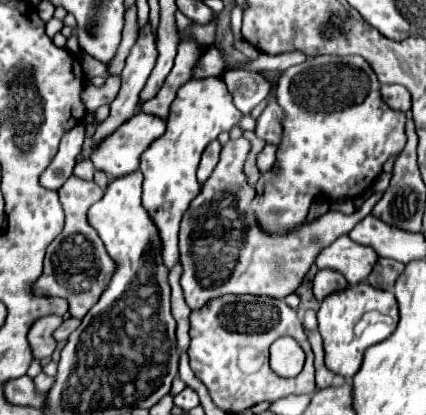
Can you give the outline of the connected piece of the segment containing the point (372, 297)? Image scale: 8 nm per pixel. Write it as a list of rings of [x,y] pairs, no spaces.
[[[358,283],[350,289],[344,289],[342,293],[332,293],[326,301],[322,301],[320,305],[320,311],[318,311],[318,331],[322,335],[322,341],[324,341],[324,353],[326,353],[326,367],[344,377],[344,379],[352,379],[360,365],[362,365],[362,357],[364,357],[364,351],[368,349],[368,345],[358,339],[354,335],[354,325],[360,321],[360,317],[366,313],[366,311],[380,311],[380,313],[386,313],[392,317],[394,325],[398,323],[398,303],[396,303],[396,297],[388,291],[380,291],[380,289],[374,289],[372,285],[366,285],[366,283]]]

